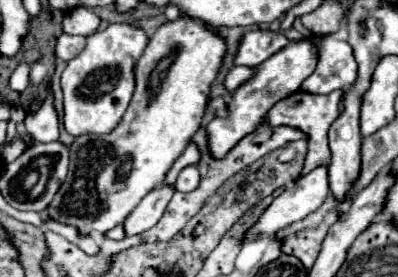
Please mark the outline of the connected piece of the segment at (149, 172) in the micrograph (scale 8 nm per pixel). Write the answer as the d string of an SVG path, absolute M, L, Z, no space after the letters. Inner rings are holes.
M180 17L158 27L136 65L136 89L124 117L108 135L74 139L68 179L60 185L46 215L62 225L76 227L80 237L122 225L140 199L162 185L172 163L200 129L210 85L224 53L224 39L194 19Z

